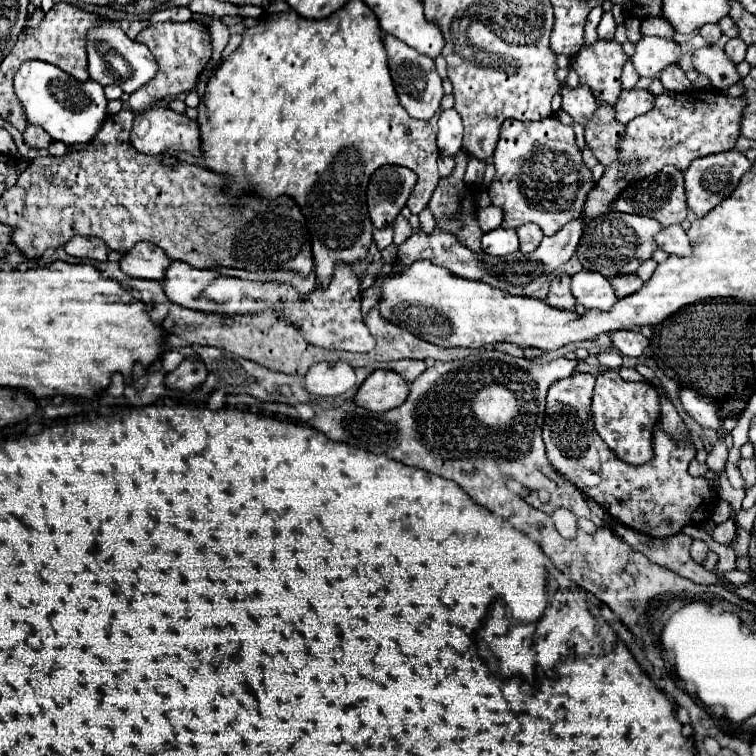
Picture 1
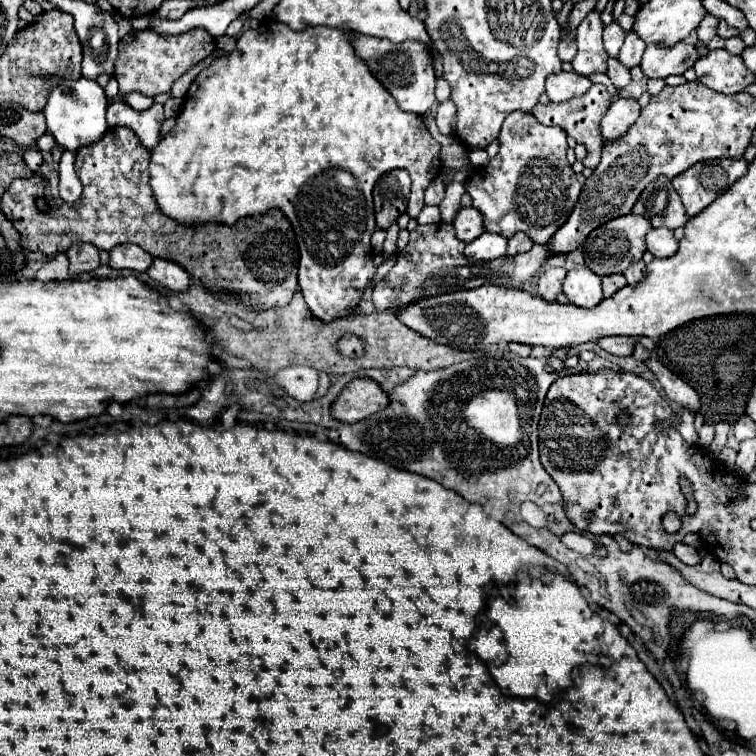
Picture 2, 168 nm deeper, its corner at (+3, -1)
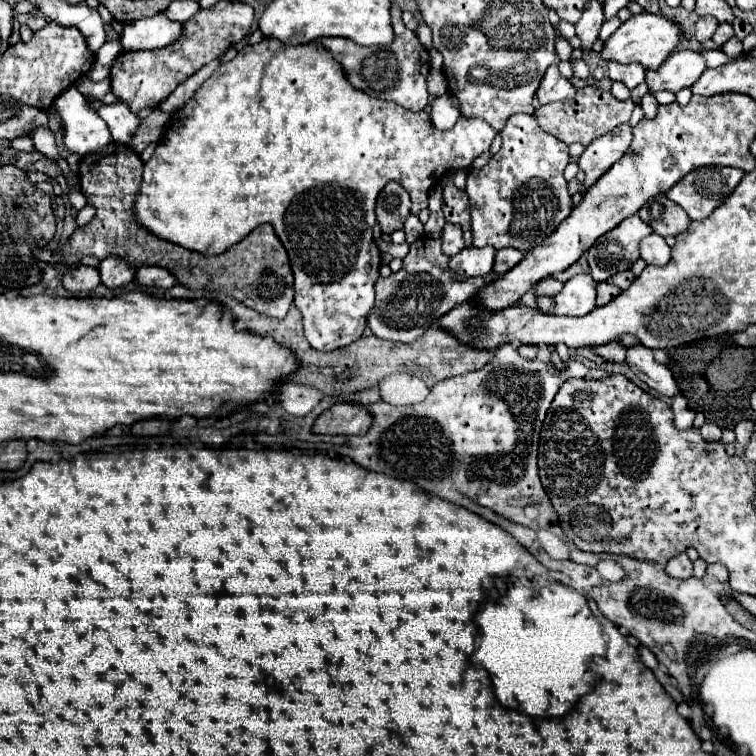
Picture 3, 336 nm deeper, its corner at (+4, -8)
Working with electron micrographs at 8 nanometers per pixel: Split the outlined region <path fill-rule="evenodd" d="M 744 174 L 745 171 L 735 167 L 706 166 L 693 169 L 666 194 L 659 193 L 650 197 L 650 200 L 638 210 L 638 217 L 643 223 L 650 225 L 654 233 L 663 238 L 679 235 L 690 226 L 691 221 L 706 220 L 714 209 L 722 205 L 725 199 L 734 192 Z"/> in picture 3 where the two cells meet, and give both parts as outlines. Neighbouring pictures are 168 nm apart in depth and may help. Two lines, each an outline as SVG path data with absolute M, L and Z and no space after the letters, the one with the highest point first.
M700 167L699 169L690 171L690 173L678 181L672 189L669 189L665 195L668 196L671 201L675 201L677 205L680 205L681 209L686 212L691 221L703 221L734 192L735 187L740 183L744 174L745 171L735 167Z
M663 193L650 197L650 200L638 210L638 217L663 238L679 235L690 226L691 222L680 205Z

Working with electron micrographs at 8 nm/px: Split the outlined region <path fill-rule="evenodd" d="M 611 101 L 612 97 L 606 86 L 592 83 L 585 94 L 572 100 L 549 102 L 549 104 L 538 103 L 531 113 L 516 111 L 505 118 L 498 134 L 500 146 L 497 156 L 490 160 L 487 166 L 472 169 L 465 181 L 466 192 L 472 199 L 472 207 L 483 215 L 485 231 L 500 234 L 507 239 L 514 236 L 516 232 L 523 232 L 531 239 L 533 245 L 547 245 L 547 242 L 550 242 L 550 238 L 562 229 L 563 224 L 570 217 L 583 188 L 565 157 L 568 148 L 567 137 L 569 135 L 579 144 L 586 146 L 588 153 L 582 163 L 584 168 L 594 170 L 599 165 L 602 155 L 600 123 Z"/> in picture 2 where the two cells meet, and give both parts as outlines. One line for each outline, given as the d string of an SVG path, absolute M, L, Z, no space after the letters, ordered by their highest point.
M592 83L591 88L585 94L572 98L572 100L559 103L535 104L531 114L541 124L560 126L571 138L574 138L579 144L584 144L588 153L587 157L582 160L583 166L594 170L599 165L602 155L603 145L600 123L603 115L607 113L608 107L610 107L611 101L612 97L606 86Z
M524 111L511 112L503 121L498 134L499 150L497 156L485 167L474 168L467 175L465 185L472 199L472 207L483 215L485 231L511 238L516 232L523 232L534 244L550 242L562 229L578 202L583 186L577 181L575 172L566 159L568 134L556 125L541 124L531 113Z

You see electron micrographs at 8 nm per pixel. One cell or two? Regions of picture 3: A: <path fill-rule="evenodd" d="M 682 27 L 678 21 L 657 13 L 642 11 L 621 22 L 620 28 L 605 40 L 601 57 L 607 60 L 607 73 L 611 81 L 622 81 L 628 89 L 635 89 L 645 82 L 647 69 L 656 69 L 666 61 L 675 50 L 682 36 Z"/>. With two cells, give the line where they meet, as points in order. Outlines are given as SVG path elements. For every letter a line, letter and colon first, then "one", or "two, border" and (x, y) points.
A: two, border (608, 62), (610, 60), (622, 63), (637, 61), (646, 69)

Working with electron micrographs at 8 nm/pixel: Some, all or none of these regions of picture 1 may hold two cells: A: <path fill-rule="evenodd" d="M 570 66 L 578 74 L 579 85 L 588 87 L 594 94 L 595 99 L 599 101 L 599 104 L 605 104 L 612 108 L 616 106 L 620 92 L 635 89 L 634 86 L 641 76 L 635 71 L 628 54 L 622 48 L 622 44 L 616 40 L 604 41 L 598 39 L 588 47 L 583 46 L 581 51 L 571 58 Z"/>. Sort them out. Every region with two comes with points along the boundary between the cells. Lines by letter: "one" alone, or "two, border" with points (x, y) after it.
A: two, border (629, 60), (622, 67), (619, 76), (622, 89)

